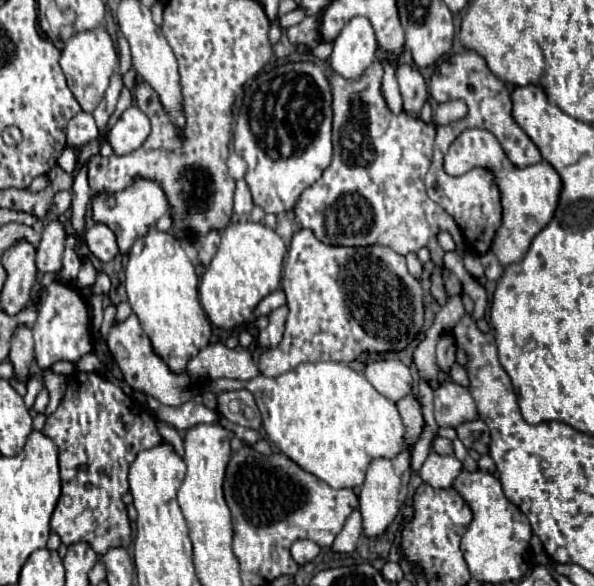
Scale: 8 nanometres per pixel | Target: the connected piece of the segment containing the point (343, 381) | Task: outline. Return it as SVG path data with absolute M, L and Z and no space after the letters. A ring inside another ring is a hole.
M302 363L298 371L278 377L258 375L250 383L210 379L204 387L218 395L222 391L248 389L262 413L266 437L286 457L326 481L332 489L362 485L372 459L394 457L404 449L404 425L396 403L380 395L362 373L344 363Z

